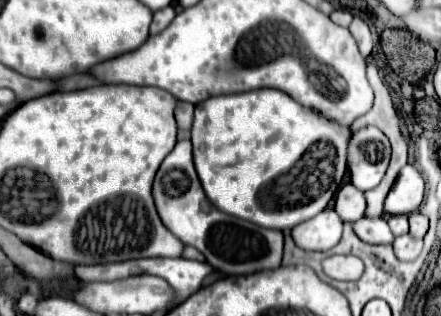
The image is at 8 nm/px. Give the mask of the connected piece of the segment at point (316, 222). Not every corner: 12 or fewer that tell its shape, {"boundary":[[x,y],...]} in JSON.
{"boundary":[[334,208],[292,228],[296,246],[330,250],[342,236]]}

